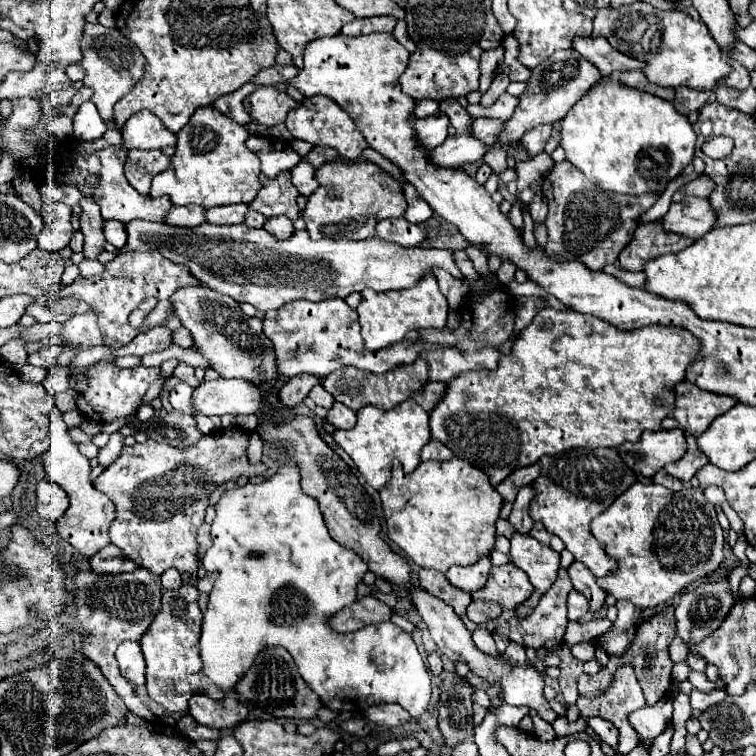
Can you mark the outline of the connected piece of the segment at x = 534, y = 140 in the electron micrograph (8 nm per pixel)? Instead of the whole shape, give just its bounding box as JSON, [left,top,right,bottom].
[520,126,554,156]

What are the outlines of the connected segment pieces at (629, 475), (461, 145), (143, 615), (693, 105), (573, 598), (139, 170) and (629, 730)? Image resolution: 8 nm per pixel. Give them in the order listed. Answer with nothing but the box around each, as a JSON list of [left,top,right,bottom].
[[530,448,636,576],[430,98,488,166],[74,568,162,722],[674,88,710,116],[568,590,588,620],[125,150,170,194],[552,666,646,754]]

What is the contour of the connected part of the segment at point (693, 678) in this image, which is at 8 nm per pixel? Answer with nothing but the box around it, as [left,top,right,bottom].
[688,672,718,692]

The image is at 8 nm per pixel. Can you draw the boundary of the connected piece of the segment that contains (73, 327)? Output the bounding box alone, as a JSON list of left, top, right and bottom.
[60,312,104,350]

